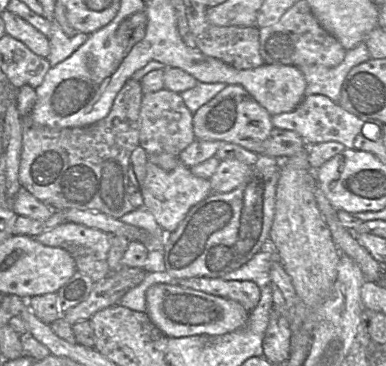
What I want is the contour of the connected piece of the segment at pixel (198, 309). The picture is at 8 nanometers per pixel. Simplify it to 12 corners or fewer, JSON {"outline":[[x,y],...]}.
{"outline":[[179,285],[146,291],[167,337],[217,336],[250,315],[237,301]]}

